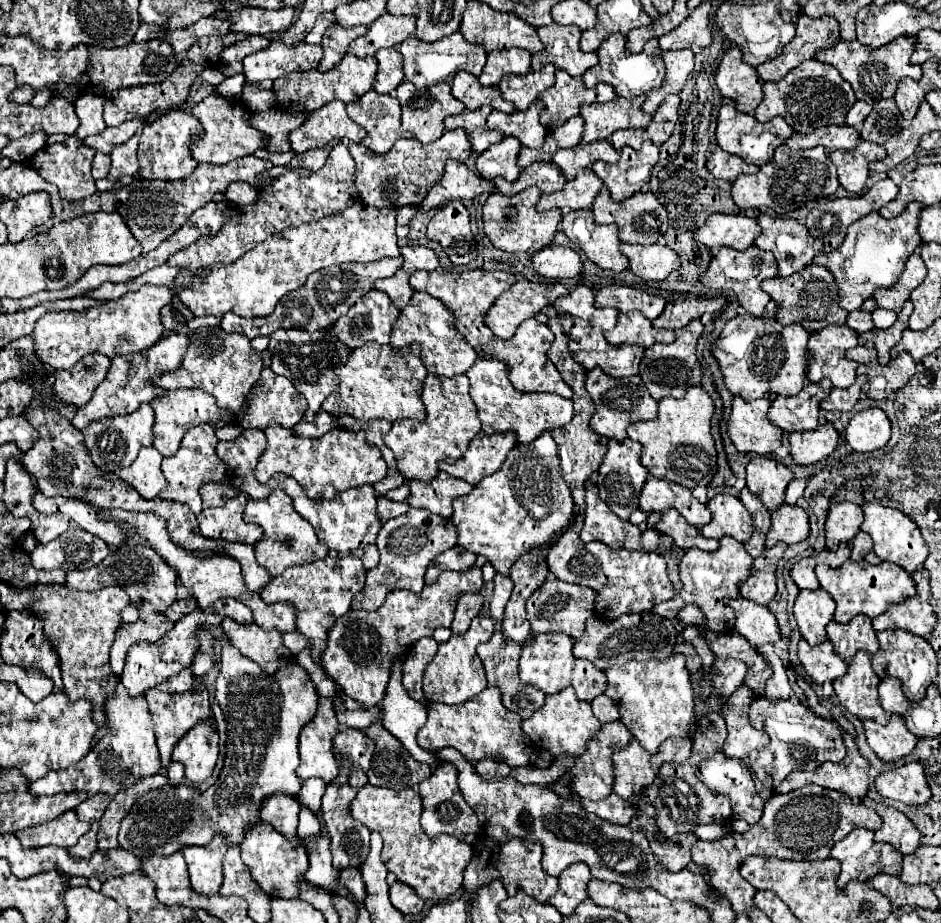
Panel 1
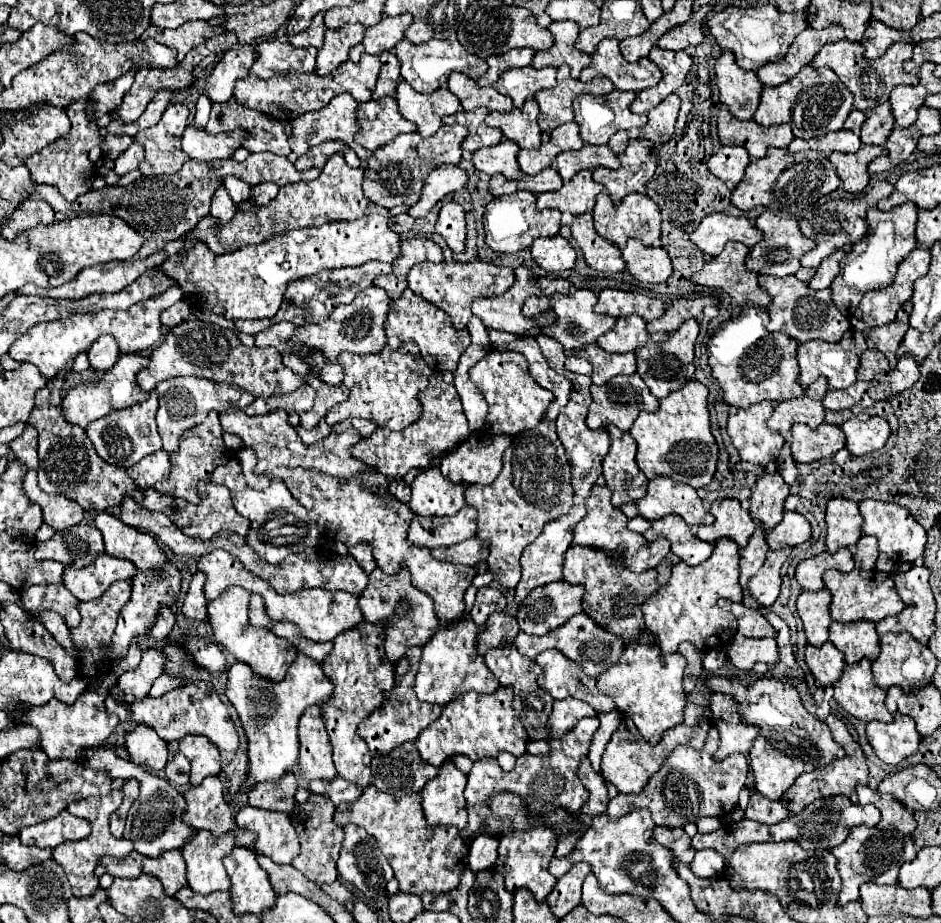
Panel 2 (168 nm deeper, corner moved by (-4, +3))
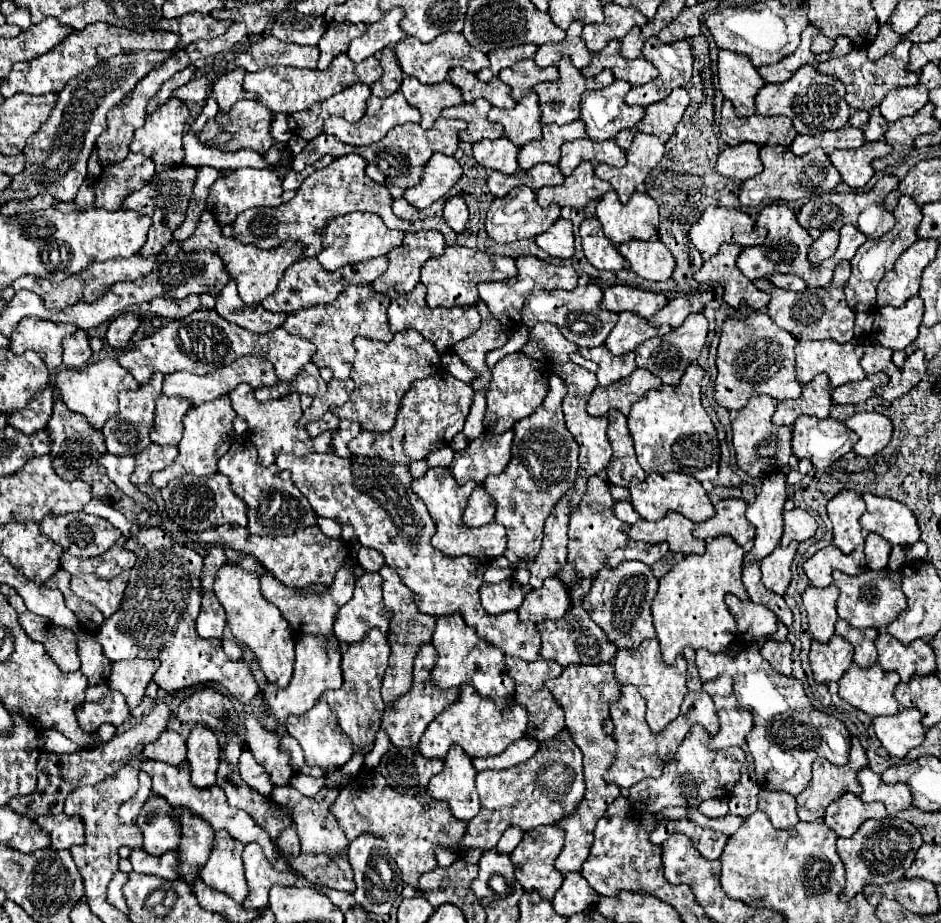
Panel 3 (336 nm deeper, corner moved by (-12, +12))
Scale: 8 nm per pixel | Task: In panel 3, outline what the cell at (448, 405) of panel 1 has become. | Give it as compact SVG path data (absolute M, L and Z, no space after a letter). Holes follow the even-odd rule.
M440 372L418 380L410 386L400 402L396 424L388 432L360 432L348 442L348 448L354 456L382 458L390 464L410 464L414 460L426 458L430 452L440 450L450 442L464 426L464 420L470 412L474 390L470 384L456 380L448 372Z

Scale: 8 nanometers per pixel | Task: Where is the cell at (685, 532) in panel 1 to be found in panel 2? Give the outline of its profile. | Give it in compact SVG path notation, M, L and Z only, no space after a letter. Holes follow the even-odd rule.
M666 515L664 519L654 521L644 537L648 541L654 541L656 537L666 537L672 543L672 553L676 553L688 565L702 563L714 551L714 543L694 537L694 531L688 527L688 523L684 523L680 515Z

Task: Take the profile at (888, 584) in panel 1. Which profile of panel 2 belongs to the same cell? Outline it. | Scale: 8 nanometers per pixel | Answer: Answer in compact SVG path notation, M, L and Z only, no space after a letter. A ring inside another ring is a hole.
M828 569L824 573L824 583L826 583L826 589L832 593L830 615L838 623L850 623L850 621L860 621L860 619L868 619L868 621L876 623L876 621L882 621L884 617L896 615L896 613L900 613L900 609L904 609L904 603L896 593L892 573L884 573L878 569L870 569L870 571L854 569L850 573Z

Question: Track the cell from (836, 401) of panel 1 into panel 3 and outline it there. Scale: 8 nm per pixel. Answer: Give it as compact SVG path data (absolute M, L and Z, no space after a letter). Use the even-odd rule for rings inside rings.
M870 374L860 382L844 384L832 390L832 400L836 404L862 404L870 396L874 396L876 386L884 386L888 382L886 374Z

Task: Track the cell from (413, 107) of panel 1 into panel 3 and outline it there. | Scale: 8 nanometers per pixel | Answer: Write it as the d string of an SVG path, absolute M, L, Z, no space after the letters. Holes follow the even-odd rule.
M406 76L400 90L406 96L408 104L420 110L420 114L422 114L420 126L424 130L428 130L436 122L442 108L458 106L462 102L460 90L454 84L448 84L448 82L440 82L440 84L434 84L434 86L424 86L416 78Z

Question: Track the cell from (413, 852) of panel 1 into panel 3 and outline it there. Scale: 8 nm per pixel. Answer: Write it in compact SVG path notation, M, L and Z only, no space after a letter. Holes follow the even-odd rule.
M378 772L354 780L348 788L342 788L338 798L330 806L330 812L338 818L340 828L348 836L348 842L356 840L362 834L382 838L402 872L402 880L414 888L422 872L436 868L436 858L432 856L432 844L448 844L448 846L458 844L466 828L466 822L456 820L452 816L448 802L434 800L428 792L418 796L398 794L384 782L382 774Z

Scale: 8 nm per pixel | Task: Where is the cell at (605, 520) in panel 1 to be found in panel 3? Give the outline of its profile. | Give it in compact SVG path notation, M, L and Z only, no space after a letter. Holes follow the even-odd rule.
M592 476L586 484L586 494L582 496L580 504L576 506L576 510L570 512L570 522L568 522L568 562L556 572L558 580L562 580L562 584L568 588L570 594L570 602L572 606L582 600L590 588L592 588L592 580L596 578L598 570L602 570L602 566L610 566L616 568L618 564L626 562L626 560L638 560L644 562L648 566L652 566L654 562L658 562L666 552L668 546L666 544L644 544L644 542L636 542L630 536L626 536L622 532L622 528L628 528L624 522L616 520L616 516L612 516L612 496L608 492L608 484L598 478Z

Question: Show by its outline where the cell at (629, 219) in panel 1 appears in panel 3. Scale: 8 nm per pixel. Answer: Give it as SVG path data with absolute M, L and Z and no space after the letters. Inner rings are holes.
M608 192L596 206L596 218L612 244L650 240L658 234L658 206L644 192L634 192L628 204L620 204L616 192Z

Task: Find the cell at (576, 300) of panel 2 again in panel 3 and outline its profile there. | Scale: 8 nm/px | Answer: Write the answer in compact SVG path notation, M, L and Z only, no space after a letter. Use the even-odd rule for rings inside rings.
M596 284L578 286L572 292L566 292L566 290L532 292L532 296L528 296L528 300L524 302L520 324L532 328L540 322L550 322L550 324L556 324L560 328L562 336L568 338L570 342L574 342L576 346L586 346L586 348L602 346L606 336L610 334L610 330L616 326L618 314L602 310L600 300L602 300L602 290Z

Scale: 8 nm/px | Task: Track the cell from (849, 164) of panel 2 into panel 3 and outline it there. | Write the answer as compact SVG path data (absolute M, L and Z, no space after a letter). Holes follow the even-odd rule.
M866 142L856 150L836 150L830 154L830 162L840 172L844 184L852 188L864 188L868 180L874 176L872 160L890 154L892 148L884 142Z

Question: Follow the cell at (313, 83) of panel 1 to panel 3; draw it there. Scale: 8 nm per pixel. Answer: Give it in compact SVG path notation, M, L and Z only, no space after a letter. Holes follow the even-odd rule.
M340 54L332 60L332 64L326 70L298 70L298 68L288 68L288 66L276 66L276 68L268 68L260 72L250 72L244 76L244 88L248 92L256 92L258 100L272 112L294 114L298 110L310 108L312 104L334 96L336 92L348 88L354 82L362 82L370 86L376 80L380 80L380 76L382 76L382 68L374 56L366 58L360 64L354 64L346 54Z

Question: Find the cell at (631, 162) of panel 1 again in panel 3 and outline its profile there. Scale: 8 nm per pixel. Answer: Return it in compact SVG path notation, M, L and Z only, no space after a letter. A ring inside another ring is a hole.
M638 132L634 136L630 150L626 152L628 162L624 168L612 168L608 164L598 164L594 168L594 174L600 180L610 182L618 194L618 200L626 204L632 192L636 190L636 186L640 186L646 180L648 172L662 160L662 156L664 156L664 144L652 134Z

